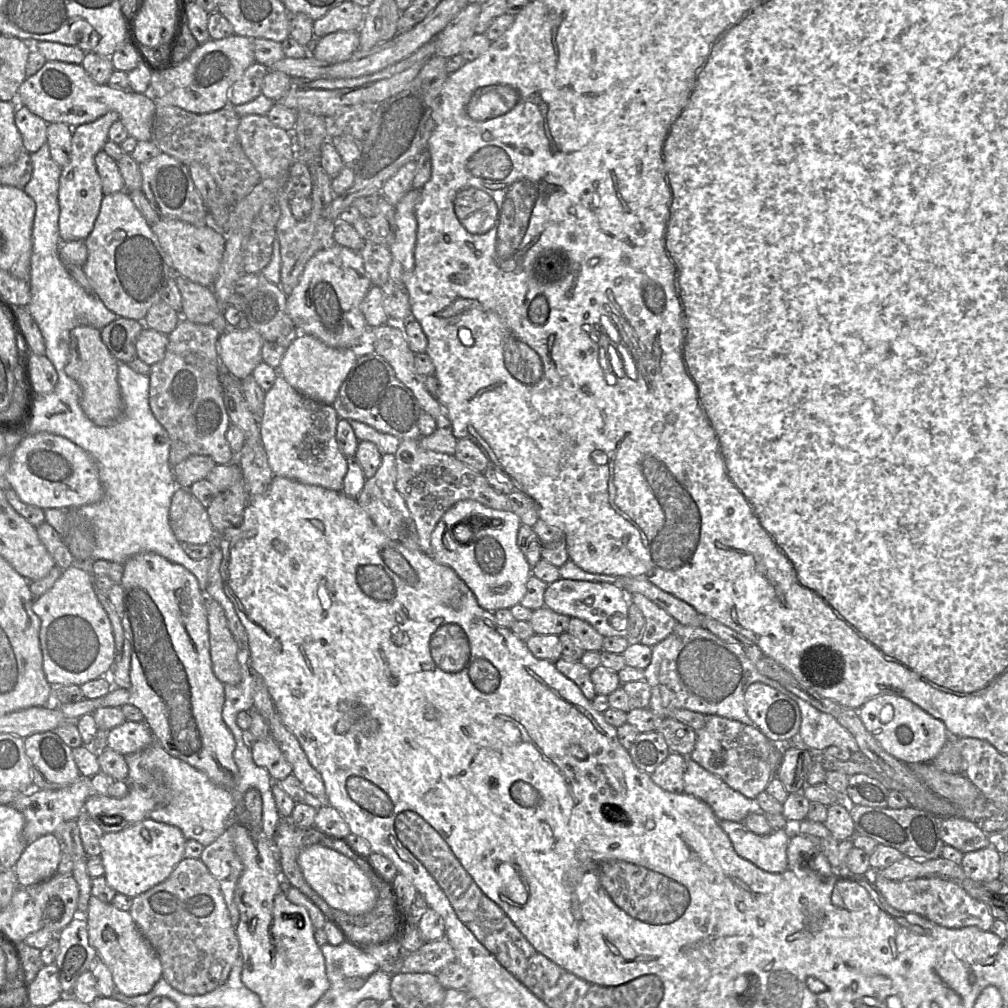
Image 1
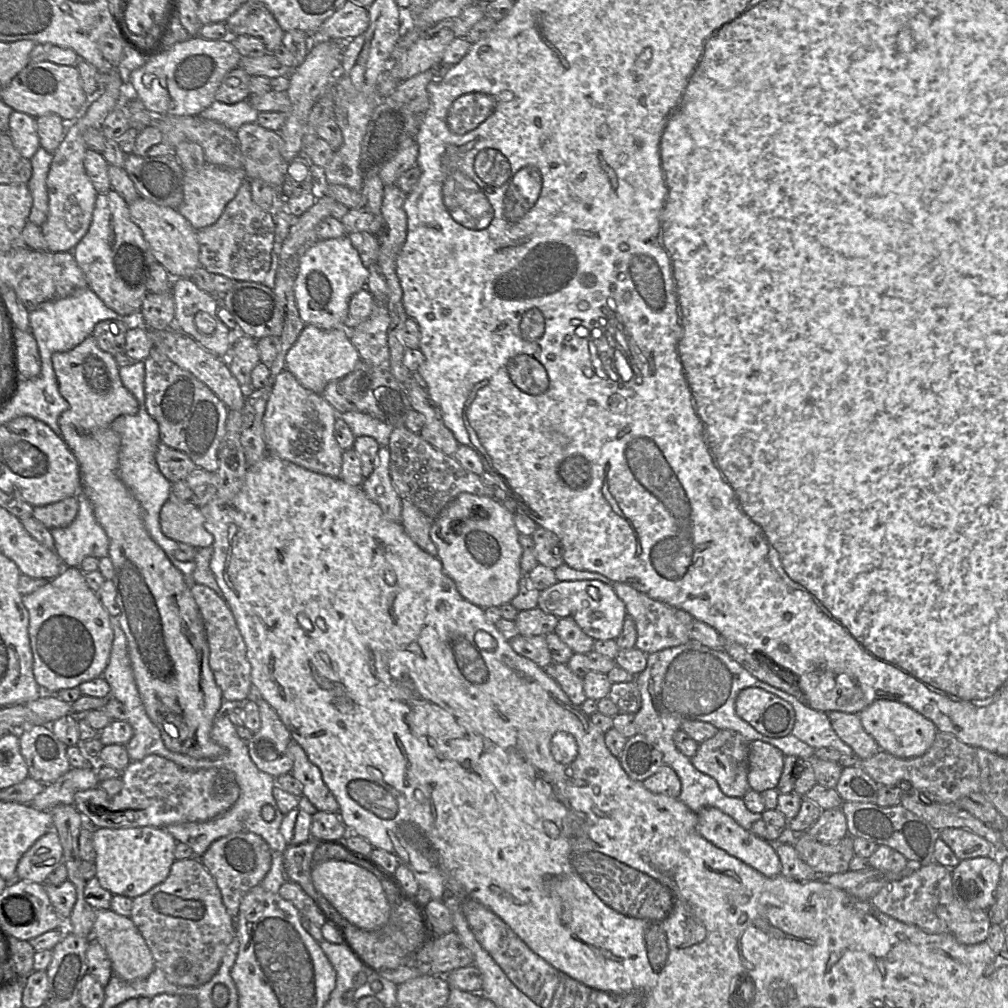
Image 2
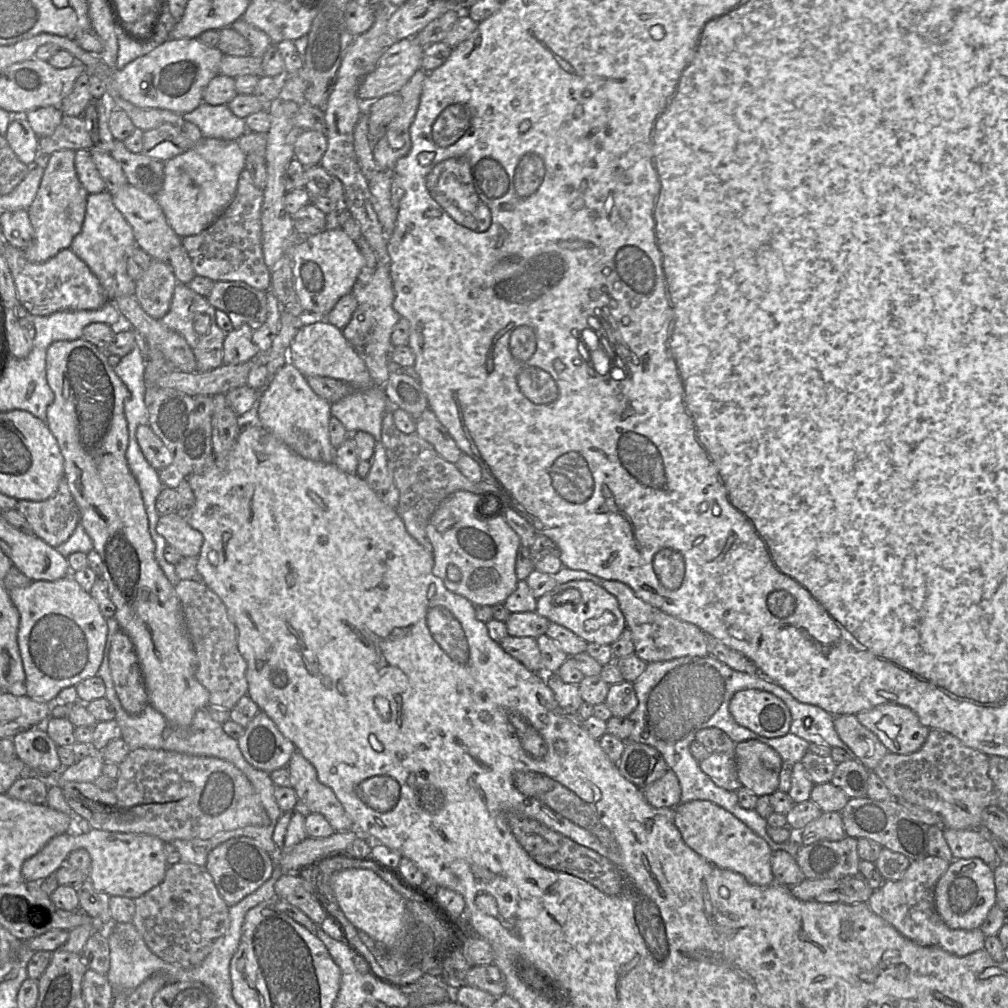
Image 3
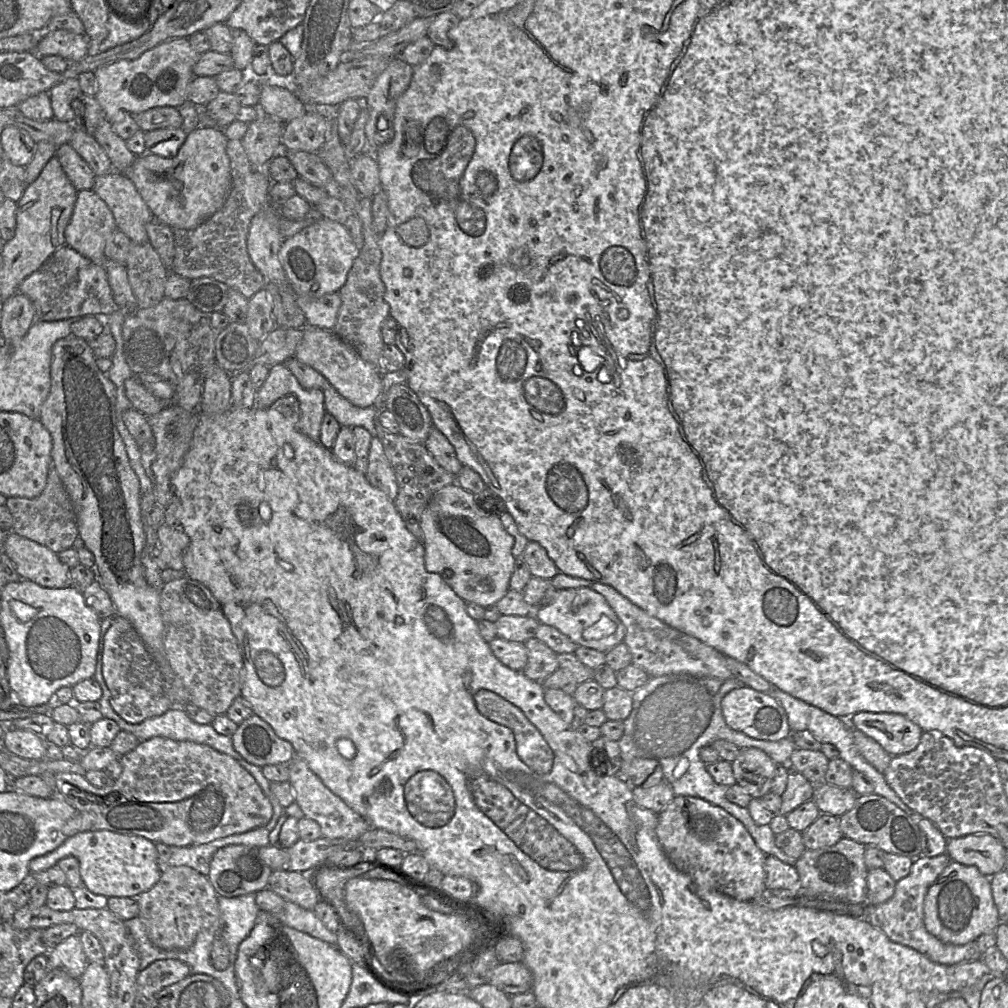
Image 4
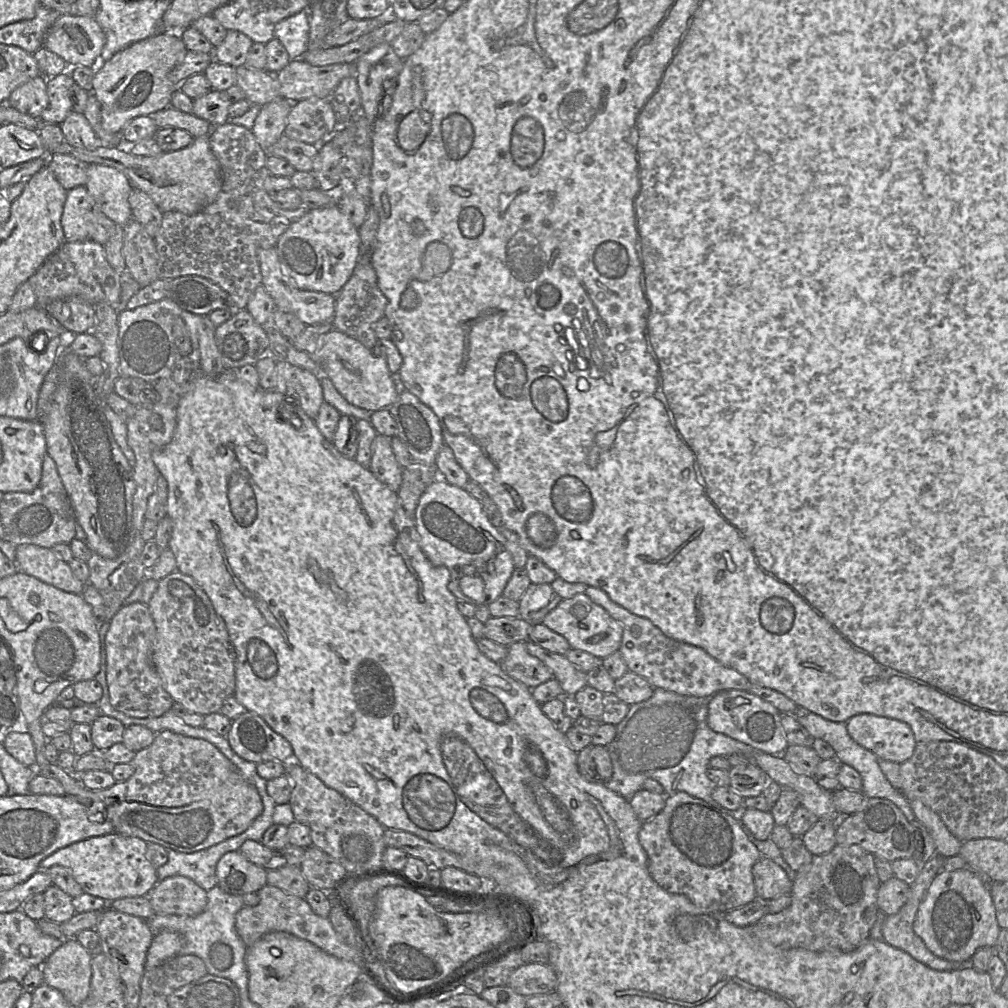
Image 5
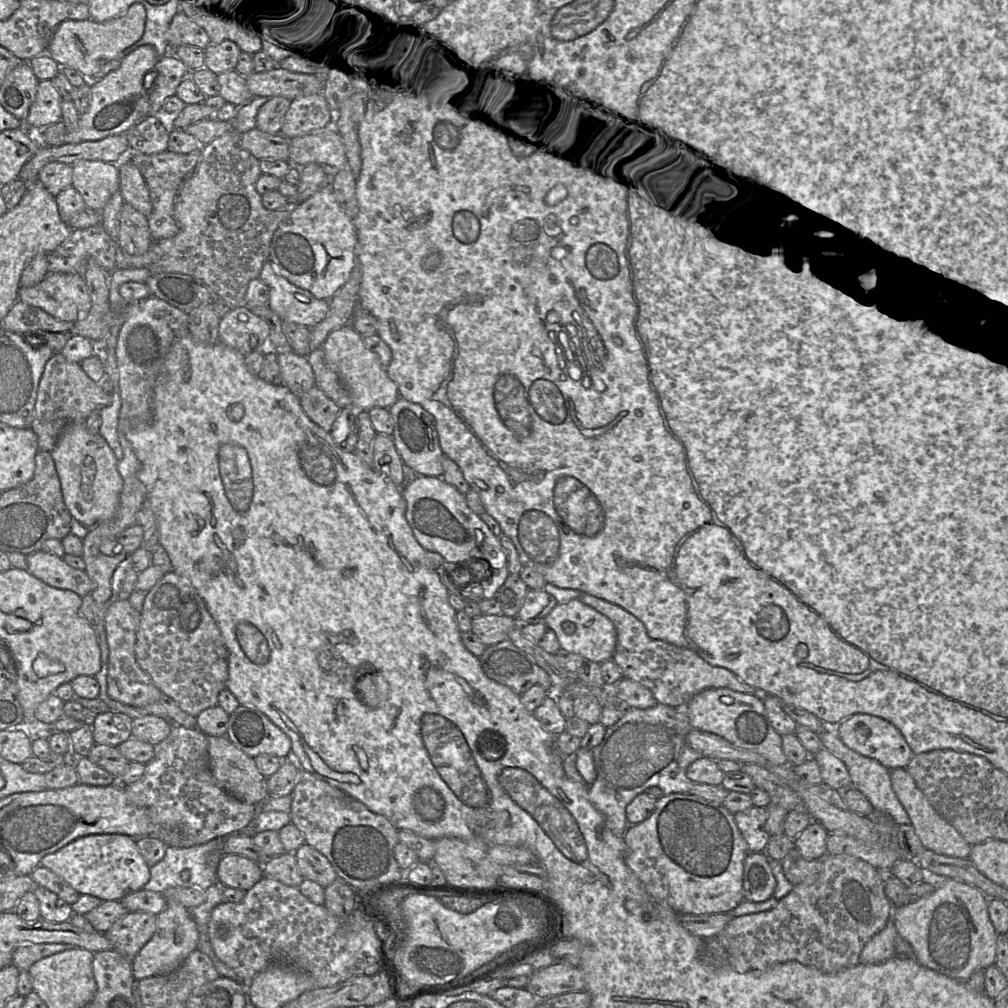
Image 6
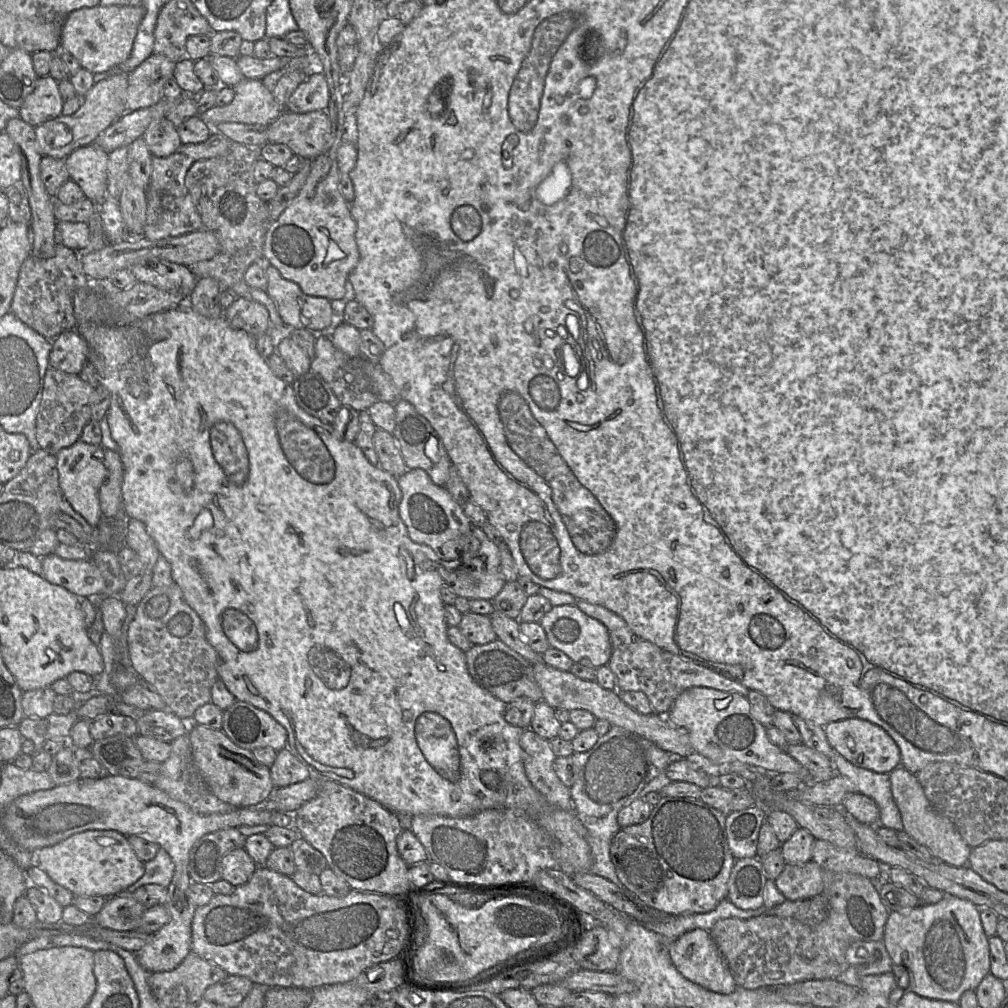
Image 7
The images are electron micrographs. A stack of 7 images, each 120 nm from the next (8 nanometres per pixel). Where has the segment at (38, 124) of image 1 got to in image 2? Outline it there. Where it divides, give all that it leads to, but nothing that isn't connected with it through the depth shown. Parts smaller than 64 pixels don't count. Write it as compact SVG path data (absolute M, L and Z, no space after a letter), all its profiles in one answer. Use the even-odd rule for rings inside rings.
M13 111L9 119L9 135L15 148L26 159L31 159L40 147L36 118Z

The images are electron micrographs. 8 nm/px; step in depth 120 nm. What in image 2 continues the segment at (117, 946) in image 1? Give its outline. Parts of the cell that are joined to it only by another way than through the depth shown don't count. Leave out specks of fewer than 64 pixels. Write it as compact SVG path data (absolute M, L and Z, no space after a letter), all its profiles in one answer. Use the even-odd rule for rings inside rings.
M111 909L96 910L92 936L106 951L113 974L124 981L141 980L148 977L155 968L155 960L143 936L130 917L122 916Z

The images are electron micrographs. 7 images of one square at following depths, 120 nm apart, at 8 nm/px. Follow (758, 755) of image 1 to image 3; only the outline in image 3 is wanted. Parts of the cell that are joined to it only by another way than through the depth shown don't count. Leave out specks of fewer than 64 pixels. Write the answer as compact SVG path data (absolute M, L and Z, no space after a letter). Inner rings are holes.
M712 752L699 762L699 766L717 786L723 789L737 791L742 787L737 776L734 752Z

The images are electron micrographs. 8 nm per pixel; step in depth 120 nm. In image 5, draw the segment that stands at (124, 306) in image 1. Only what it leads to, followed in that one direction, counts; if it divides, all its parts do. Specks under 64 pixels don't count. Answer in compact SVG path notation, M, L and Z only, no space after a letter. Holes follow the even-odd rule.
M85 186L67 191L61 216L65 241L75 242L89 239L91 225L101 210Z

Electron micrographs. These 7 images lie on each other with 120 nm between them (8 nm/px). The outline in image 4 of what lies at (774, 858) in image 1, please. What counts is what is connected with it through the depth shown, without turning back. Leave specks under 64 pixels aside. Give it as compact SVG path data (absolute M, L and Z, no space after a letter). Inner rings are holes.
M679 795L657 815L655 833L663 852L674 868L689 875L698 886L744 902L766 889L766 855L744 825L723 808L702 798Z

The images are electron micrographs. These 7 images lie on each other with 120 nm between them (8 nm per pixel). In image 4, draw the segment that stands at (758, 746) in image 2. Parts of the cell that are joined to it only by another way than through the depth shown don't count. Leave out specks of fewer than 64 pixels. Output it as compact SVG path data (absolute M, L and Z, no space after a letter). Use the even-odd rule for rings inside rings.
M753 747L740 748L738 756L731 764L735 784L742 787L751 798L760 799L770 792L777 764L764 751Z

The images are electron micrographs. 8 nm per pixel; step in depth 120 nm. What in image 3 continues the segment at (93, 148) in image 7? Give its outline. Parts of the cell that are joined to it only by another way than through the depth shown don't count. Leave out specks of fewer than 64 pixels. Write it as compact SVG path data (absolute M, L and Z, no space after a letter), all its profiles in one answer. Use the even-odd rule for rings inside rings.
M129 183L112 194L113 204L122 213L133 229L136 245L153 259L168 262L170 253L182 245L182 238L169 225L162 208L154 196L151 196Z

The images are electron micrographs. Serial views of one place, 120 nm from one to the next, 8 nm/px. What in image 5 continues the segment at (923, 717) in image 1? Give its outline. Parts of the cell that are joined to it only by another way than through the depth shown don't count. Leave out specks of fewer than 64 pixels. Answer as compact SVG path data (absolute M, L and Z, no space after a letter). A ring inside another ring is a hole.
M862 713L845 725L851 738L879 759L901 764L912 757L917 745L911 727L897 719Z

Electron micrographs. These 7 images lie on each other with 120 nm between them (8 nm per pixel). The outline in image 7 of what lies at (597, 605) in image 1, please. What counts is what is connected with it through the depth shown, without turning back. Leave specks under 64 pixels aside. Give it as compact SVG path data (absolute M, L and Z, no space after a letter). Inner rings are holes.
M576 605L554 606L541 621L550 647L564 652L574 663L582 662L598 669L607 665L612 655L609 631L600 621L587 616Z

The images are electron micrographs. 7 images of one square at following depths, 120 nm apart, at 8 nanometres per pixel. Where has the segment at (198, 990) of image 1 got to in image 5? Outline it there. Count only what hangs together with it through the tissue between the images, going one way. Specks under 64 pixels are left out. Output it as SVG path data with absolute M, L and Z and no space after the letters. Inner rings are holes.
M185 876L158 881L146 895L155 915L196 916L207 906L207 891Z

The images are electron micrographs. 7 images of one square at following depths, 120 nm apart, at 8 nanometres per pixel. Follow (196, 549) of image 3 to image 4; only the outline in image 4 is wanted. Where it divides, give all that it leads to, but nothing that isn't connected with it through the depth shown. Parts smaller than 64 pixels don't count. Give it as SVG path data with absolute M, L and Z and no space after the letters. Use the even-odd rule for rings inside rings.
M164 523L157 529L157 536L156 548L159 548L167 568L183 570L182 557L190 543L190 538L182 530L182 526L173 528Z

